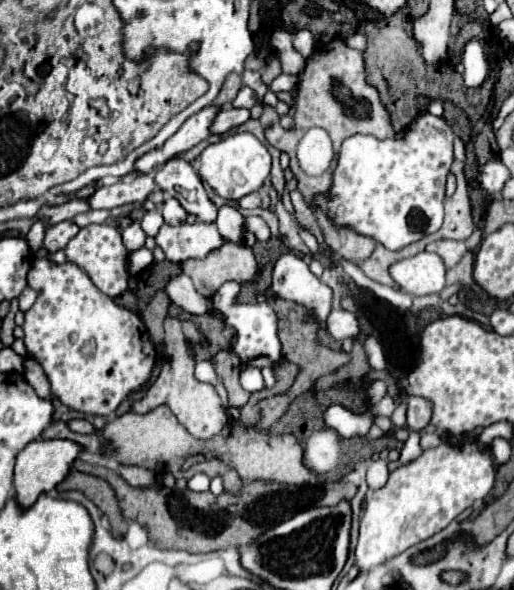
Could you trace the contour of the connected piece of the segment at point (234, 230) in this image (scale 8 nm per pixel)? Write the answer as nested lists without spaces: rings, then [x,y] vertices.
[[[223,204],[219,208],[219,216],[217,216],[215,224],[217,224],[219,234],[225,242],[241,242],[243,240],[245,218],[237,208],[233,208],[229,204]]]

